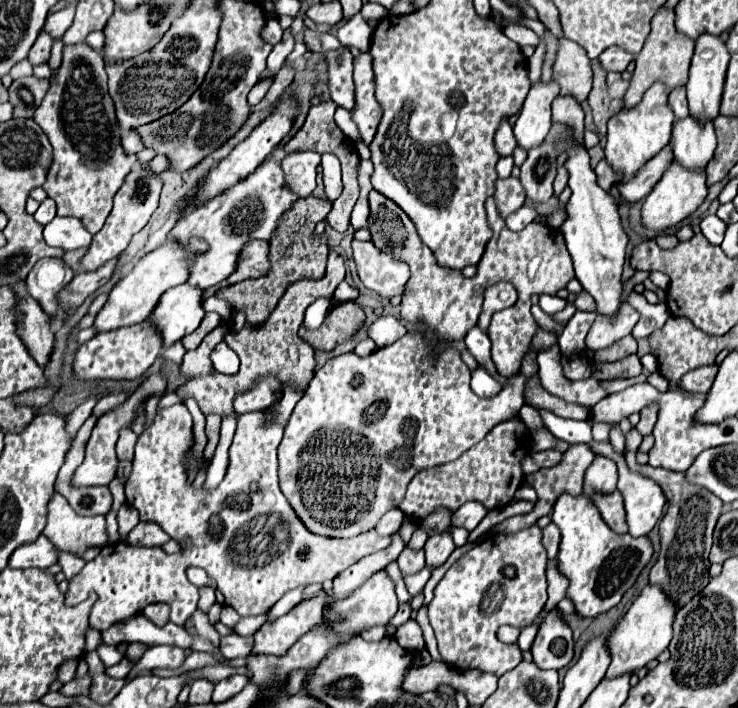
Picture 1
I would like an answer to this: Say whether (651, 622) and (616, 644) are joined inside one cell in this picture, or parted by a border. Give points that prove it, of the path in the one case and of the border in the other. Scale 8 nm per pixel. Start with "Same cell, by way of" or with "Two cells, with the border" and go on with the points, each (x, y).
Same cell, by way of (634, 635)

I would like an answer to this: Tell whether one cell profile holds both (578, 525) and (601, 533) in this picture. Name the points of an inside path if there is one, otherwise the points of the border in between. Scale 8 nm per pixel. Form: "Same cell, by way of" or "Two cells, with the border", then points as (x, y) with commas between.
Same cell, by way of (595, 534)

